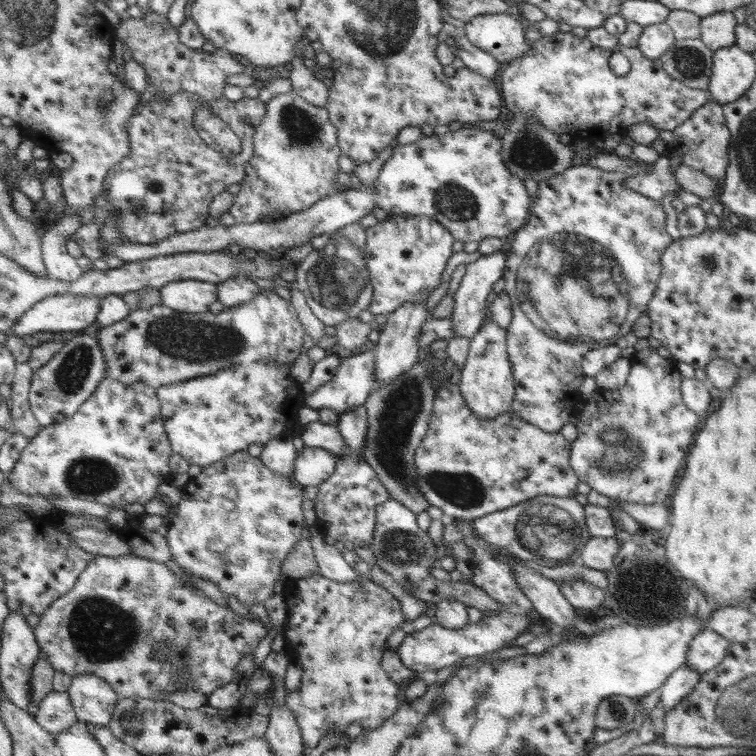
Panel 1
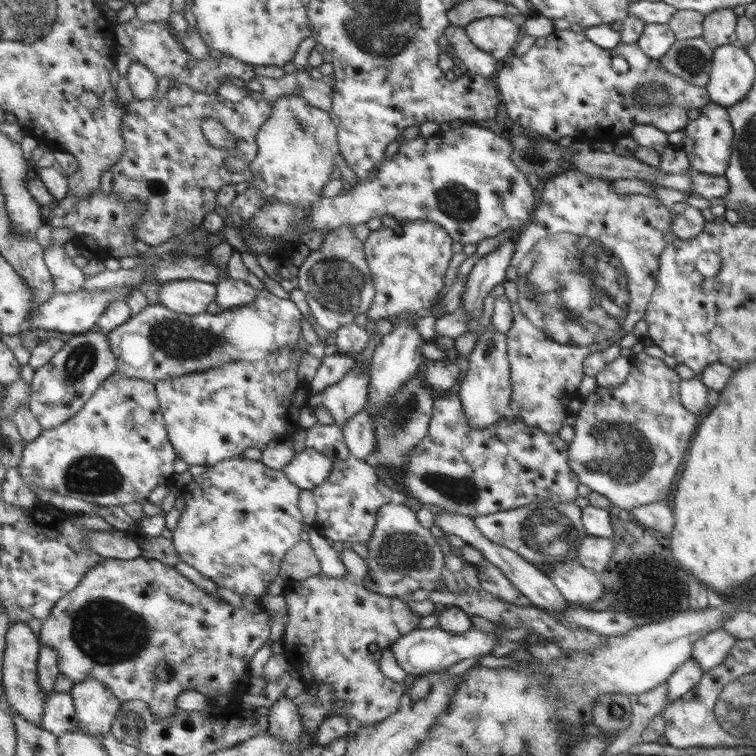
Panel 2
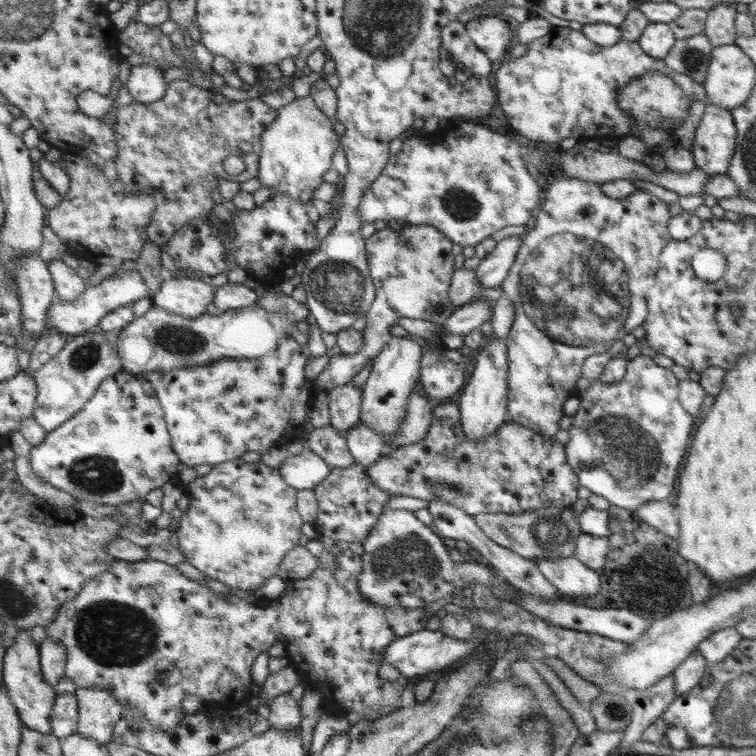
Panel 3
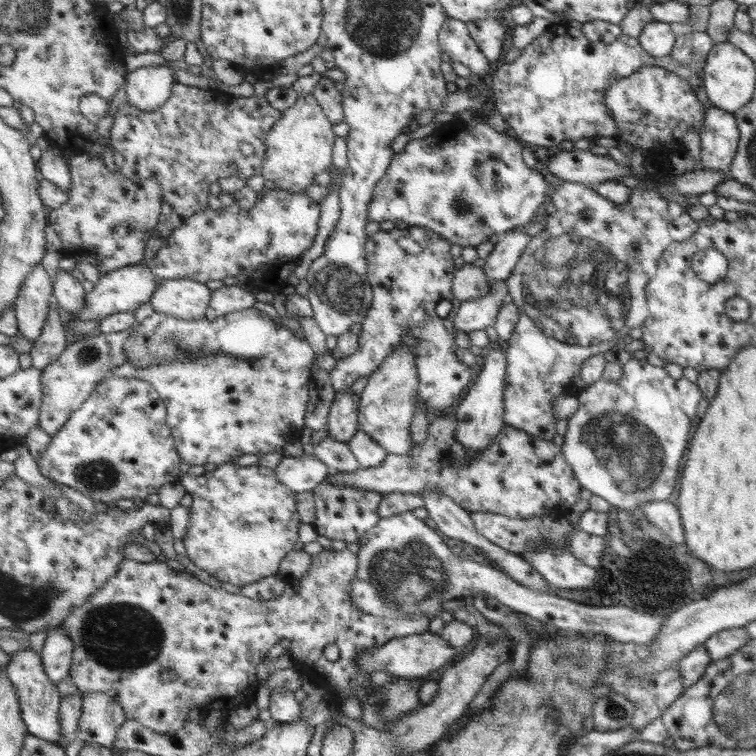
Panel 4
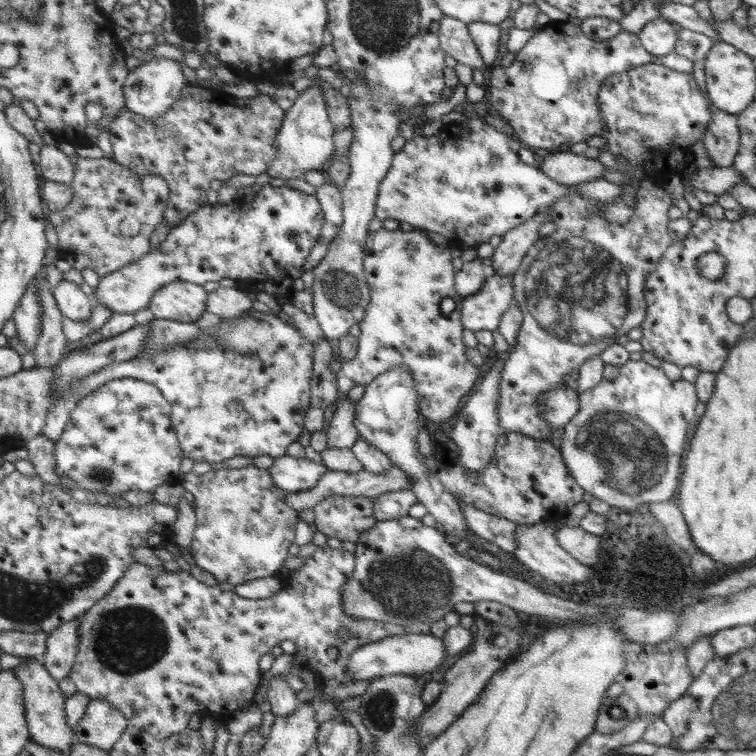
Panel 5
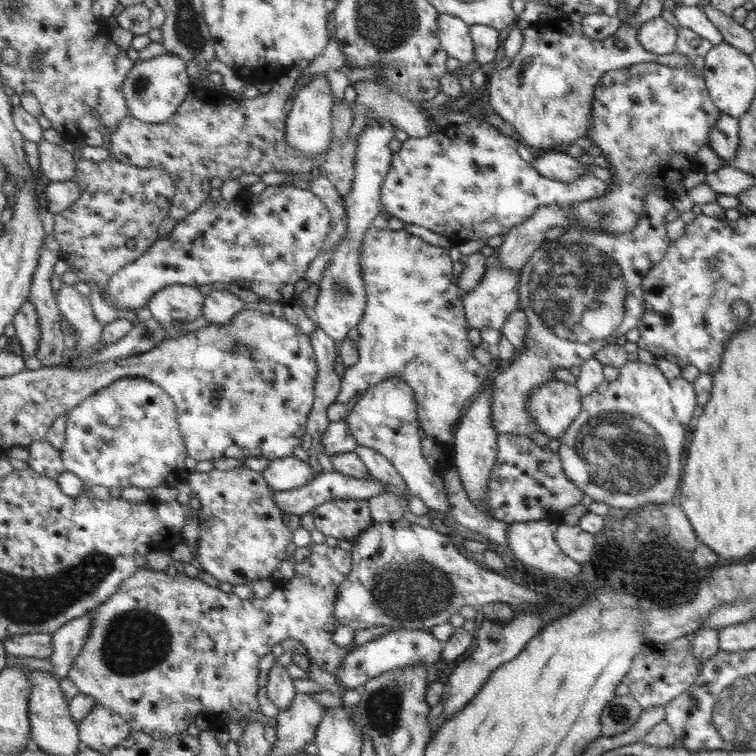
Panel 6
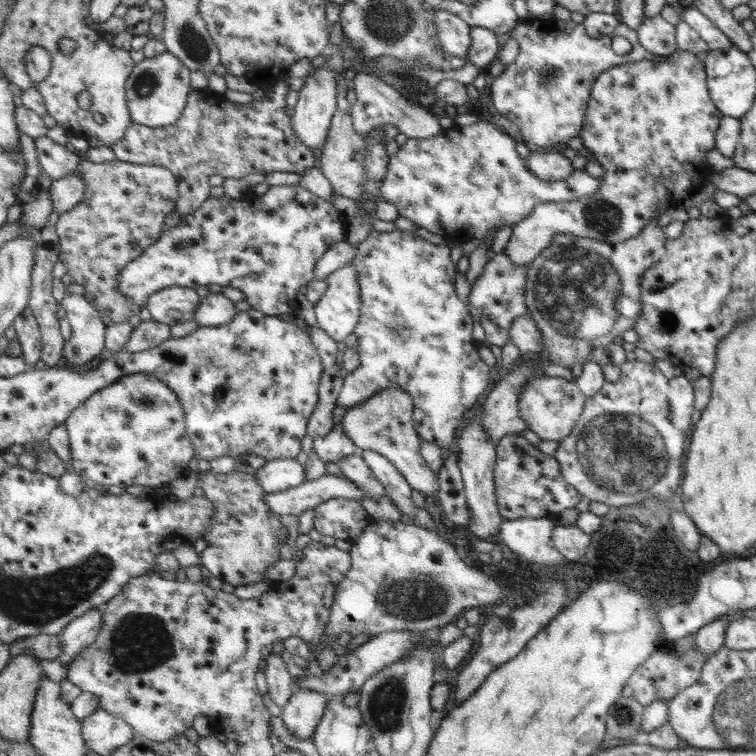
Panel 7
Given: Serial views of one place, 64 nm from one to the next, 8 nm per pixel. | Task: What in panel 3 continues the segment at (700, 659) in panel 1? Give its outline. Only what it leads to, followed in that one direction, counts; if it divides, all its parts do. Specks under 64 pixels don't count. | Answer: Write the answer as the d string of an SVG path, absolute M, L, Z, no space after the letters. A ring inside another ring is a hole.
M723 628L703 638L697 644L695 652L703 658L707 668L711 668L711 666L717 666L717 662L725 660L739 642L741 642L741 636L737 634L735 628Z

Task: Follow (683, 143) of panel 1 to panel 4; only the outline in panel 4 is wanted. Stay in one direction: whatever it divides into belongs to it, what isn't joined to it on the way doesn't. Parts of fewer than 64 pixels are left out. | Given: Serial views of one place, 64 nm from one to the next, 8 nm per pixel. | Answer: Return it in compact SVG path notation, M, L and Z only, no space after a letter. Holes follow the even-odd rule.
M707 106L703 110L701 128L697 128L699 136L699 164L703 170L727 172L733 156L737 152L739 130L733 114Z

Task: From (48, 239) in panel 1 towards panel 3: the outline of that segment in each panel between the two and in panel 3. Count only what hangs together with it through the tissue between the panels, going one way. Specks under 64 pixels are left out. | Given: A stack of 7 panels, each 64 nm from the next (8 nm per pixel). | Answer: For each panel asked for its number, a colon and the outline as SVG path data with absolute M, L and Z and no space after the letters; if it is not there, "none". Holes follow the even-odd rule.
2: M51 226L49 244L45 250L45 262L53 274L55 290L63 292L79 292L83 290L87 276L83 274L81 266L73 258L67 256L65 244L75 238L75 230L71 226Z
3: M63 256L59 260L51 260L49 268L53 272L53 280L57 284L59 298L63 298L63 300L77 300L87 290L87 280L83 280L77 274L77 268L67 264Z

